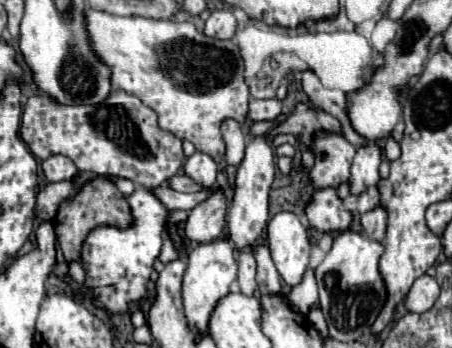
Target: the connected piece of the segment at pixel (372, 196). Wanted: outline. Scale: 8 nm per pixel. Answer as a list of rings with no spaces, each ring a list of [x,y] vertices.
[[[371,186],[367,192],[363,192],[357,198],[357,210],[359,210],[359,214],[369,212],[371,208],[375,208],[375,204],[379,204],[379,190],[375,186]]]

